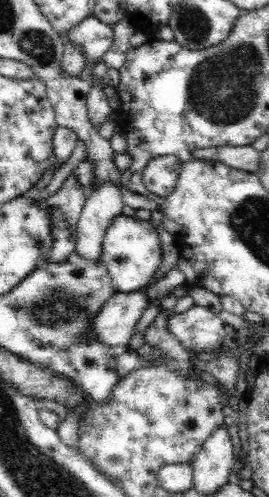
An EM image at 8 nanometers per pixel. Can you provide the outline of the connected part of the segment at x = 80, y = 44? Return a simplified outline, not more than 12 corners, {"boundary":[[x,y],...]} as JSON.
{"boundary":[[87,16],[60,33],[83,51],[83,69],[111,47],[111,25]]}

